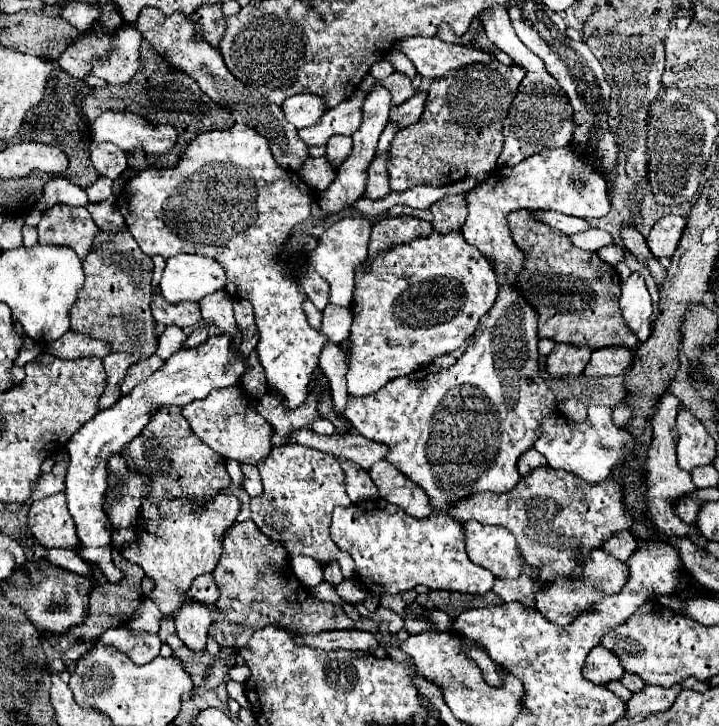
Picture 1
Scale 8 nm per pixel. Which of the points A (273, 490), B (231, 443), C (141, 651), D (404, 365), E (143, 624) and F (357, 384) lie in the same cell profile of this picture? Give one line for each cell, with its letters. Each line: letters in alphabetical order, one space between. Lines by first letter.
A
B
C
D F
E

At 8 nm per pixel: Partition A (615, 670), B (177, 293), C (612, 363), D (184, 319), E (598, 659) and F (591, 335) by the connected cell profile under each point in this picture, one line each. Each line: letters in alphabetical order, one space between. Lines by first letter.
A E
B
C
D
F

